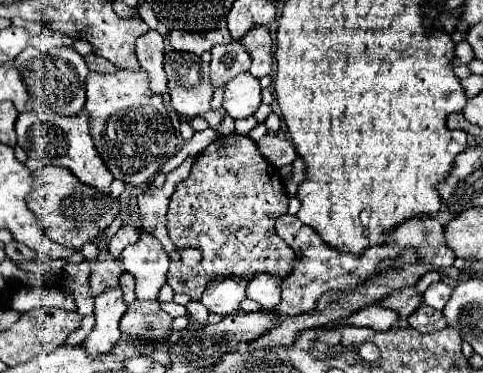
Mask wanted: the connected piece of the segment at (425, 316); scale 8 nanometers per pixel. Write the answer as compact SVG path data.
M425 303L409 315L407 323L409 323L409 327L413 327L413 329L417 329L421 333L433 333L433 331L439 331L439 329L447 327L447 323L443 319L443 313L433 311Z

